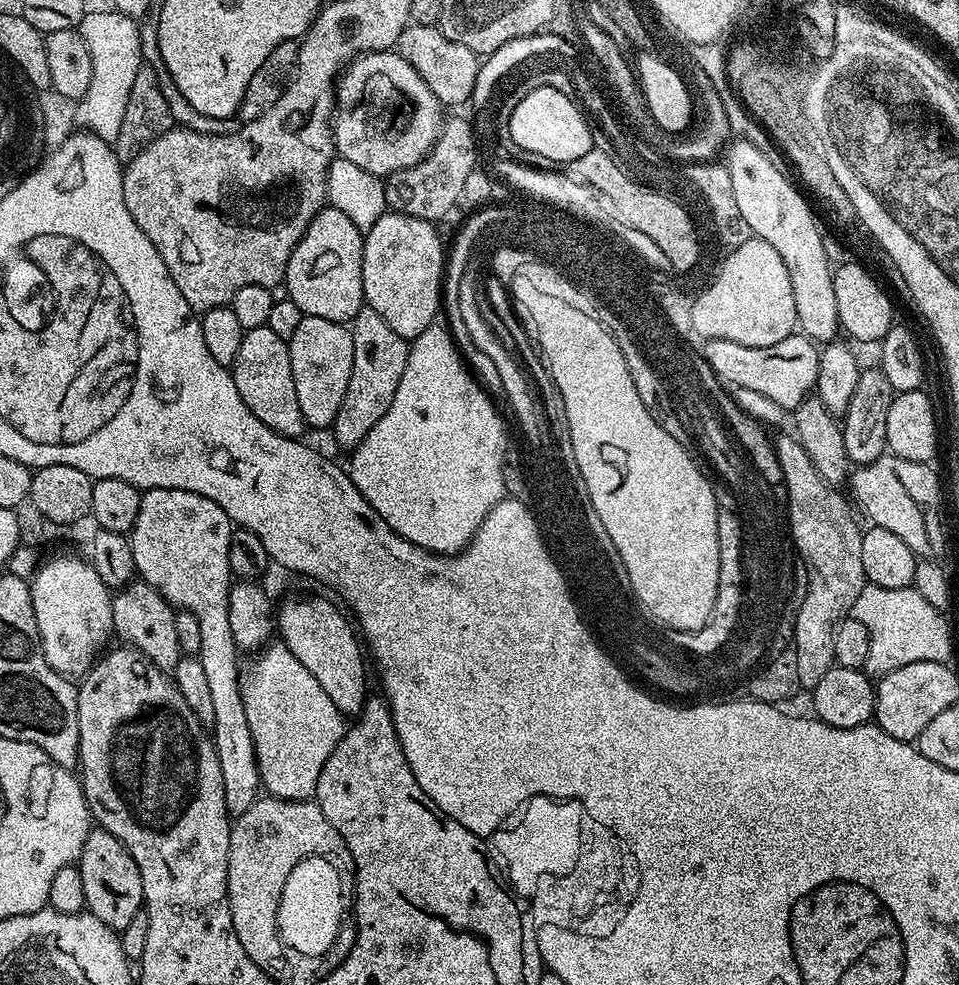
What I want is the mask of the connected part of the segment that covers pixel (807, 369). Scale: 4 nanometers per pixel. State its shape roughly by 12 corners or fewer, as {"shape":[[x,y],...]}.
{"shape":[[803,334],[774,346],[704,340],[725,385],[782,410],[807,400],[820,348]]}

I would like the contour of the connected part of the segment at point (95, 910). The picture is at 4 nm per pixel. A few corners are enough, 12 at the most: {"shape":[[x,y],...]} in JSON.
{"shape":[[106,829],[78,861],[84,906],[119,934],[144,907],[142,874]]}

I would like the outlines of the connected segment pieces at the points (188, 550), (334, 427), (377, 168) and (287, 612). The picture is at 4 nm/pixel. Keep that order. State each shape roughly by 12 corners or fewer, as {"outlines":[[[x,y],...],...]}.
{"outlines":[[[149,488],[139,579],[189,612],[229,817],[262,792],[230,634],[234,525],[218,502]],[[373,308],[350,322],[354,366],[330,432],[355,450],[390,410],[409,341]],[[399,51],[340,73],[339,159],[381,178],[426,159],[445,105]],[[320,596],[281,608],[278,636],[346,718],[364,709],[366,652]]]}

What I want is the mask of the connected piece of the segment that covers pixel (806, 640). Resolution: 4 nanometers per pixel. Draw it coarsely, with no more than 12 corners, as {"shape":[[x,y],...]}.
{"shape":[[795,435],[774,443],[805,560],[798,675],[835,665],[828,624],[866,583],[861,525]]}

